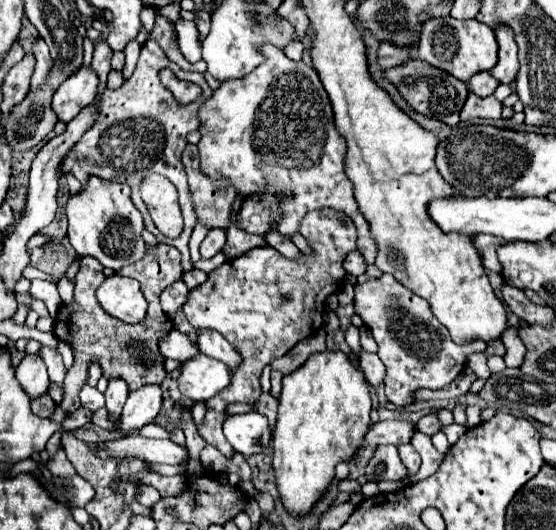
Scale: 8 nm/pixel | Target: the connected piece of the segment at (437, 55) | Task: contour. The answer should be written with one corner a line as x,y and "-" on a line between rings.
436,17
426,21
420,33
418,57
434,67
448,71
450,75
454,75
464,83
480,71
490,71
496,65
496,53
498,53
498,43
494,31
490,27
484,27
476,19
458,21
452,17

